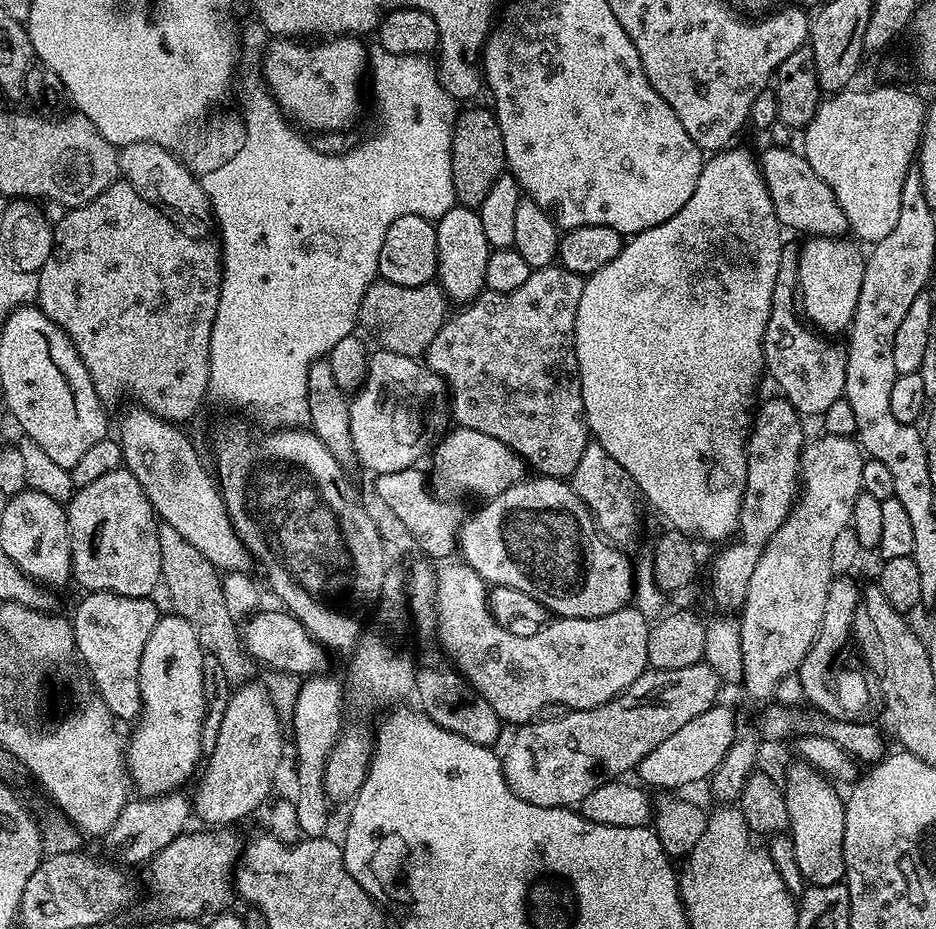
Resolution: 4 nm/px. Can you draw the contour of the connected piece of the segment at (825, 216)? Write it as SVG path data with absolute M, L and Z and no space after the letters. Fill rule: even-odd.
M768 146L764 153L759 153L760 173L764 175L766 190L774 206L774 214L785 229L793 228L811 236L844 236L849 231L846 214L834 198L834 190L814 174L814 166L795 147L778 148Z

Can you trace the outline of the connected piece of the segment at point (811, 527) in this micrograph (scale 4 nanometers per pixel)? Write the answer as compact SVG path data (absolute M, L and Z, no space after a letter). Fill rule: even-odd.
M820 434L817 440L809 439L800 453L800 484L798 499L792 505L792 512L778 526L778 530L768 539L760 551L754 574L746 590L746 598L738 612L741 634L742 687L752 700L768 702L775 697L776 687L782 678L793 675L811 650L816 635L820 633L820 623L826 610L826 598L834 579L830 566L830 553L836 535L846 530L852 523L854 498L862 491L862 466L866 456L859 443L852 436L831 436Z

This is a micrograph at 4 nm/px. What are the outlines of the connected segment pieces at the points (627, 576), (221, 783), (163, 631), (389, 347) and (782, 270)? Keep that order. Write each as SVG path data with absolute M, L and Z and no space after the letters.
M533 475L531 478L519 480L516 484L510 486L506 490L502 490L502 494L485 499L484 504L468 521L461 523L458 528L458 556L463 563L469 564L475 572L482 577L489 585L495 586L514 586L514 590L522 590L522 594L530 594L544 605L549 613L555 614L557 617L569 616L570 618L598 618L602 614L610 614L614 610L625 607L633 599L634 596L634 564L630 559L627 560L623 556L621 549L615 543L609 542L602 535L596 526L596 521L592 518L592 511L582 502L582 498L578 498L578 494L572 488L571 483L567 479L557 478L555 476Z
M243 683L229 695L226 714L222 714L222 726L218 729L218 742L214 745L214 750L207 753L206 763L199 775L200 786L194 795L194 812L208 823L205 825L232 826L235 820L246 819L271 794L272 787L276 784L276 775L284 760L286 732L285 729L284 732L280 729L282 716L272 704L272 693L263 683L256 683Z
M177 614L161 615L140 663L142 706L136 729L126 740L128 770L141 797L162 796L197 775L202 764L202 726L208 703L204 693L204 652L194 626Z
M375 279L366 290L360 306L358 324L361 329L372 332L379 347L386 352L403 356L423 357L434 334L442 330L450 315L450 300L439 283L422 286L398 286L389 280Z
M785 247L780 253L772 309L764 335L764 367L767 375L772 375L773 382L780 387L777 388L779 395L790 401L801 417L820 418L830 408L831 403L840 400L844 395L848 354L843 343L835 344L832 341L835 339L813 330L798 315L798 308L794 303L798 296L797 259L795 247Z

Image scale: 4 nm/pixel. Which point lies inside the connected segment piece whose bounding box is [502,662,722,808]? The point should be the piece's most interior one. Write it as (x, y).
(555, 763)

